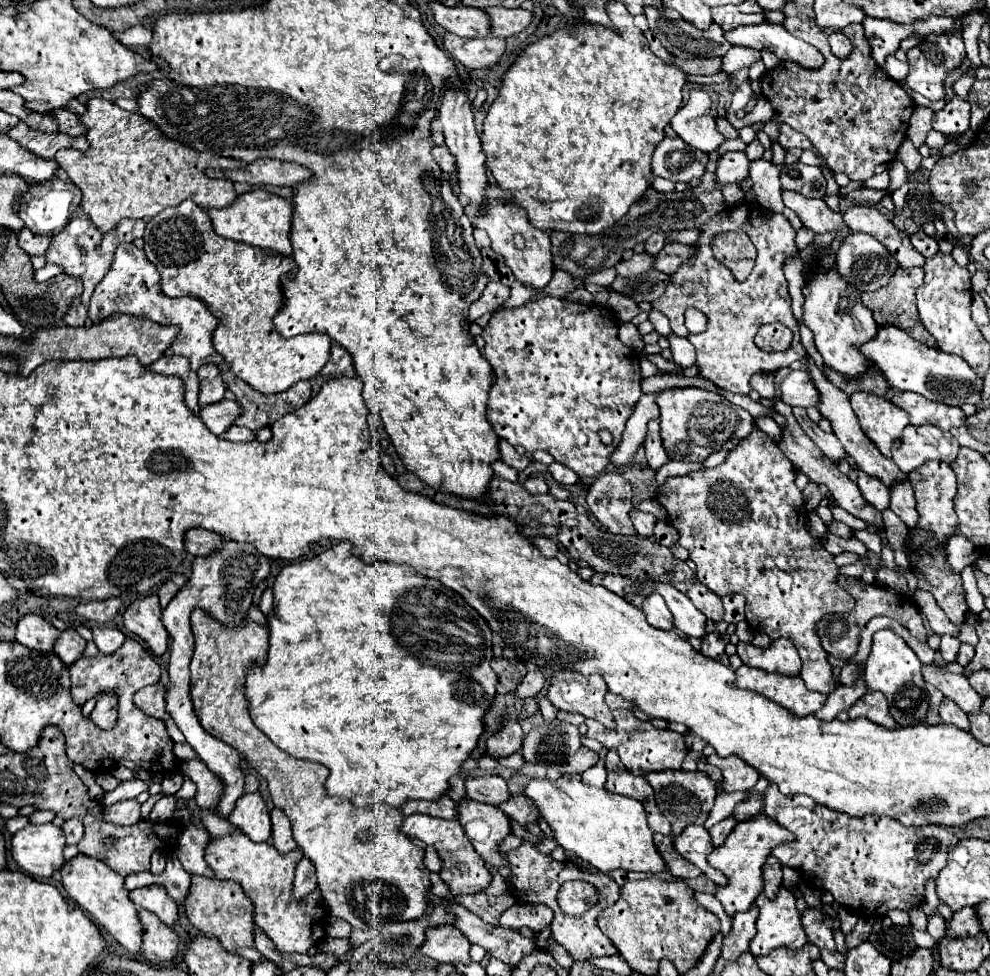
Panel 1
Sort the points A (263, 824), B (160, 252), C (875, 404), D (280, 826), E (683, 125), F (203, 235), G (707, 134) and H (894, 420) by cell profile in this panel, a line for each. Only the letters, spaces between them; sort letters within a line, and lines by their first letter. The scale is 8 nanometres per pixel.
A
B F
C H
D
E G

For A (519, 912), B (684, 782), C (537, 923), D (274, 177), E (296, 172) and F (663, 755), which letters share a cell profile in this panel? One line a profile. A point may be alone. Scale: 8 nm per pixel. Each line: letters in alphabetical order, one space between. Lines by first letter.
A C
B
D E
F

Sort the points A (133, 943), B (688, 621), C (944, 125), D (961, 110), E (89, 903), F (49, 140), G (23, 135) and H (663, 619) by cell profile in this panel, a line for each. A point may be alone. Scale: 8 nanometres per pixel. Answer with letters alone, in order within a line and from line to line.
A E
B
C D
F G
H

